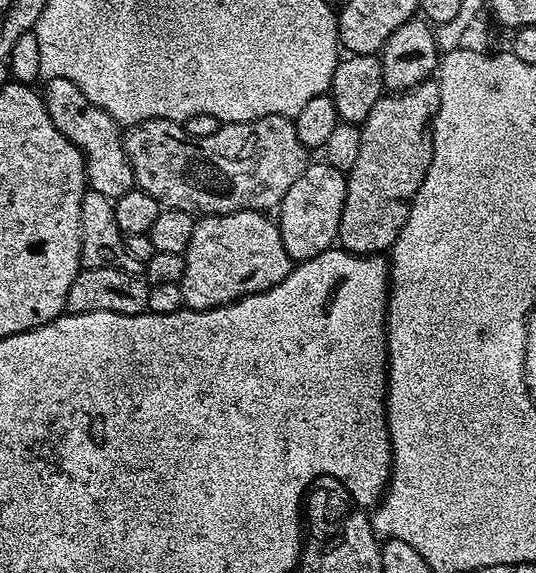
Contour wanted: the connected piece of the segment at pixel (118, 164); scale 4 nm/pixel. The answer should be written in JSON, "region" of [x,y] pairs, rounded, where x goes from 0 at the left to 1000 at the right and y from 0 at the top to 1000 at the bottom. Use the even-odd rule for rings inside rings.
{"region":[[[101,136],[90,140],[84,148],[84,154],[78,154],[82,183],[101,220],[108,220],[108,227],[116,227],[116,234],[123,234],[123,241],[131,241],[131,248],[138,248],[138,255],[146,255],[146,262],[157,272],[157,300],[164,305],[162,326],[211,353],[228,339],[235,339],[243,330],[254,326],[250,297],[243,290],[239,271],[231,260],[228,223],[218,216],[215,206],[198,199],[198,192],[175,185],[175,178],[168,178],[168,171],[160,171],[160,164],[153,164],[153,157],[146,157],[146,150],[138,150],[138,143],[131,143],[131,136]]]}

